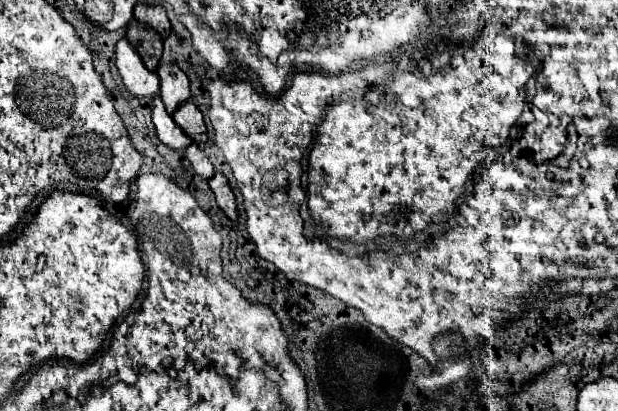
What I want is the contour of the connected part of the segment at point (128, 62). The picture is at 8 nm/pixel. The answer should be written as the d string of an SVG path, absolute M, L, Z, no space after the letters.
M122 37L116 43L116 67L120 71L120 77L126 85L126 89L134 97L144 97L144 95L156 95L160 79L154 71L146 69L138 53L130 47L128 39Z

